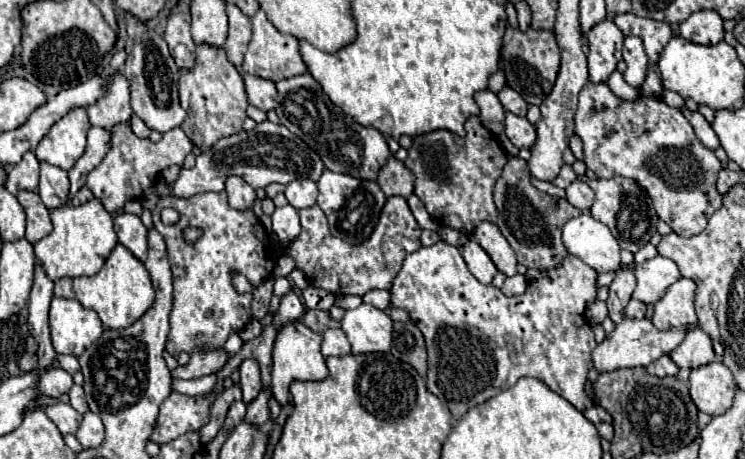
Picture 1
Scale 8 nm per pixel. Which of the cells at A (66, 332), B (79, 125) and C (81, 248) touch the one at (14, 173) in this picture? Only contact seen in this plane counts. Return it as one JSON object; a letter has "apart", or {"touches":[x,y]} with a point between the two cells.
{"A":"apart","B":{"touches":[36,157]},"C":"apart"}

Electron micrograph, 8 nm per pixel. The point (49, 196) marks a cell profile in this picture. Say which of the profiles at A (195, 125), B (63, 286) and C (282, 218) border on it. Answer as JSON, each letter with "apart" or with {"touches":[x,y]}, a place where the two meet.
{"A":"apart","B":"apart","C":"apart"}

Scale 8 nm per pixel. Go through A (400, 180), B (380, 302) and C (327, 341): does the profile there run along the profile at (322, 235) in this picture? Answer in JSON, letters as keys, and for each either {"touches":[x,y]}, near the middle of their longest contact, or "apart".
{"A":{"touches":[397,195]},"B":{"touches":[375,289]},"C":"apart"}

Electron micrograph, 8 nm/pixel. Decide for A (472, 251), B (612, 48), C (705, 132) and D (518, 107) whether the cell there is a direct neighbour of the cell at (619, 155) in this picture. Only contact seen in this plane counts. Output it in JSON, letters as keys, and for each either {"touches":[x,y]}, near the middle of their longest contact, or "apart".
{"A":"apart","B":{"touches":[596,83]},"C":{"touches":[694,132]},"D":"apart"}

